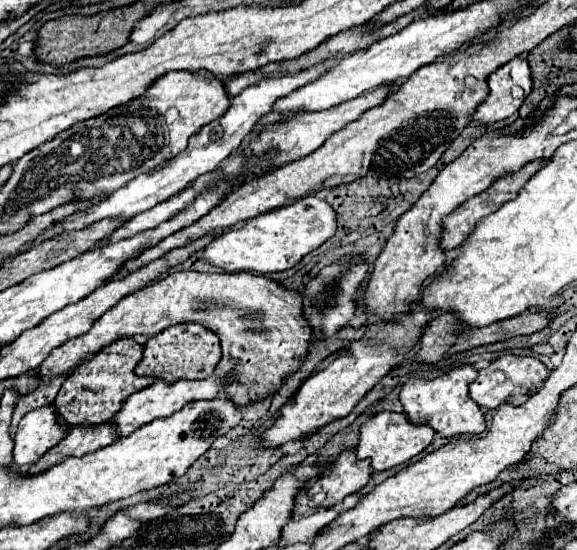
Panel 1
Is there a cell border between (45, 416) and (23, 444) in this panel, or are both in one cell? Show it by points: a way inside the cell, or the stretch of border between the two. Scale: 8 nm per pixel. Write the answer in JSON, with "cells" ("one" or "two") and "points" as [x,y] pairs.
{"cells":"one","points":[[31,429]]}

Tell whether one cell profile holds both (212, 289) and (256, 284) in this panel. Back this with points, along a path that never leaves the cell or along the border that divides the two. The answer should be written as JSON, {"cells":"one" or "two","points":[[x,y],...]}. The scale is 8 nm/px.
{"cells":"one","points":[[252,288]]}

